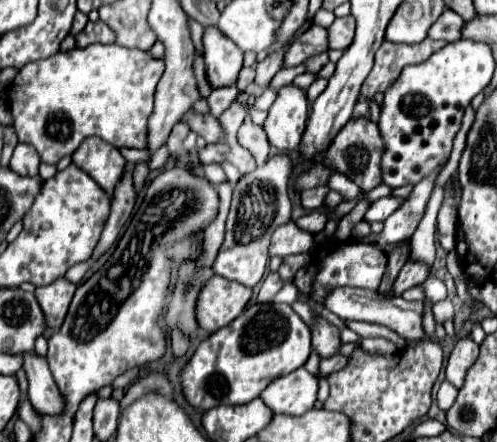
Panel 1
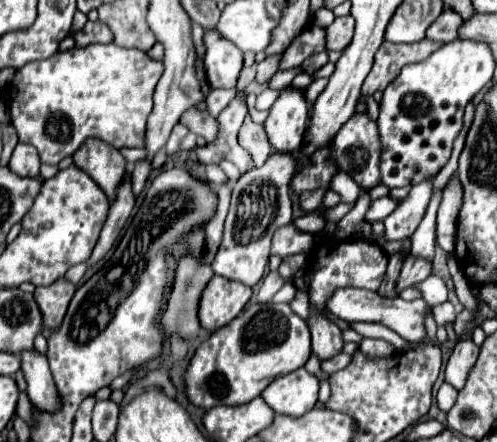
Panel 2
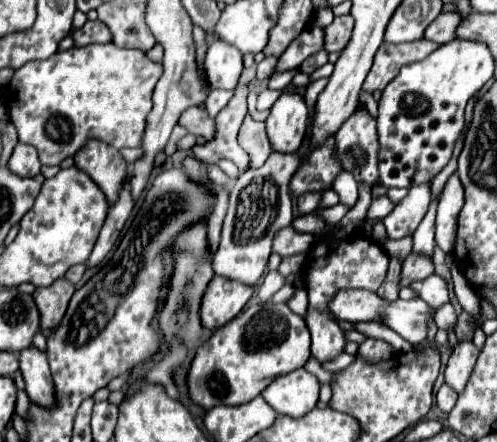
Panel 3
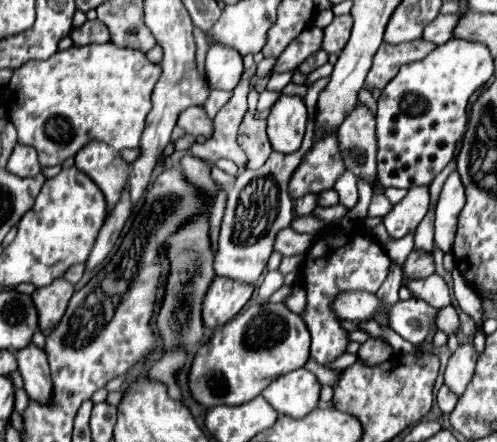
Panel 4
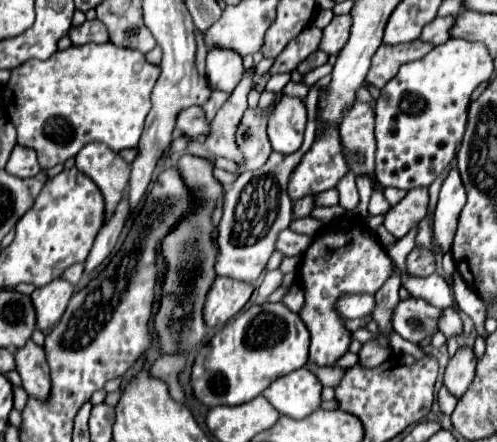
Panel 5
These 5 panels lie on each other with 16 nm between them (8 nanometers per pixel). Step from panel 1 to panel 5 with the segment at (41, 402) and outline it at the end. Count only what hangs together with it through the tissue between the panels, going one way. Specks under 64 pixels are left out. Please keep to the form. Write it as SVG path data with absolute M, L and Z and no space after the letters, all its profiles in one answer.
M28 340L28 344L24 344L24 348L18 348L14 352L14 360L16 360L16 370L22 378L24 390L30 396L38 396L38 398L48 396L50 374L48 374L44 350L38 344L34 344L32 340Z

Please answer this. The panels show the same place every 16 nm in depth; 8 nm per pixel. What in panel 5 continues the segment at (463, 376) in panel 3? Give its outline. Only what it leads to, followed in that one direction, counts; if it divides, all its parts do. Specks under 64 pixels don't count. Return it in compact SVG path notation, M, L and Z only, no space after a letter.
M468 346L458 348L444 372L444 386L450 390L450 394L458 398L468 390L468 384L472 384L474 368L476 368L474 350Z

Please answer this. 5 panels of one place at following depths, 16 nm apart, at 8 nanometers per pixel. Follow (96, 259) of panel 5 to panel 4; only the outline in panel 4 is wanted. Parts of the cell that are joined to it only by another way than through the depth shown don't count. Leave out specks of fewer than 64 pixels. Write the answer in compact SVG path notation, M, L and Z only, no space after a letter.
M126 190L126 194L120 198L120 204L116 204L116 208L112 210L112 216L104 222L104 226L94 242L94 248L86 260L86 270L94 270L110 254L128 216L130 216L130 212L128 212L128 190Z

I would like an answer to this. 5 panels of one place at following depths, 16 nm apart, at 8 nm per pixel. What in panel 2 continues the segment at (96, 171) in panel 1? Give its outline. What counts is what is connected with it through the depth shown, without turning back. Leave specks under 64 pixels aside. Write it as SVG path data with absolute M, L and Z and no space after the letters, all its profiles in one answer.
M88 140L80 146L80 152L76 152L74 164L104 190L110 202L116 200L116 192L128 174L126 160L116 148L102 140Z

